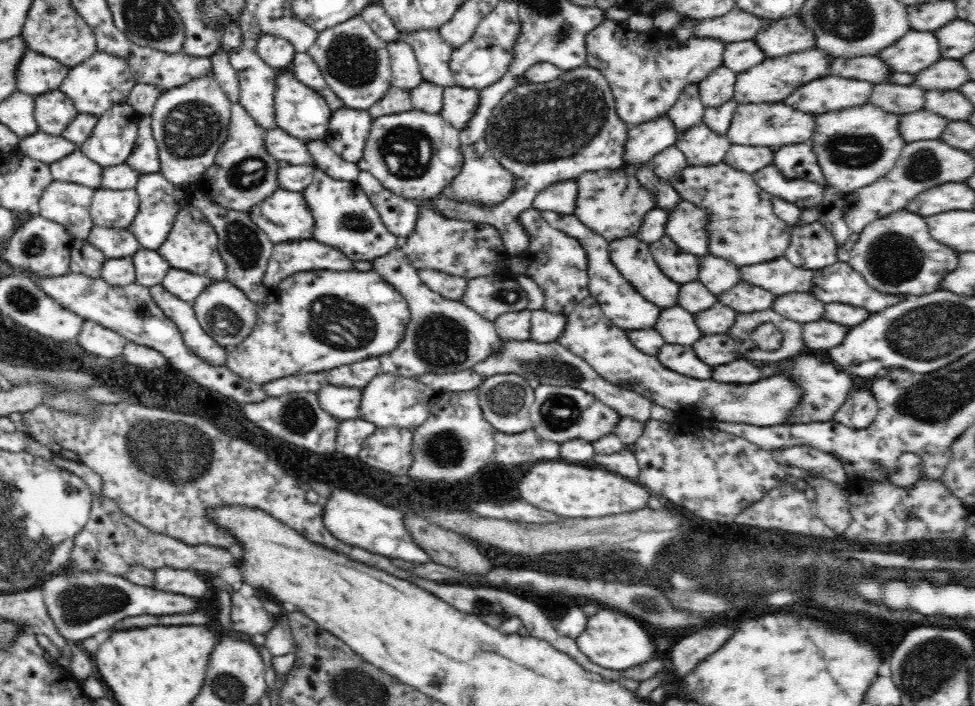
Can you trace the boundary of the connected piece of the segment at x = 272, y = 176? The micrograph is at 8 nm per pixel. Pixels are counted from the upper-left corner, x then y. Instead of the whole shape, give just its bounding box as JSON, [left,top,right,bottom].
[200,102,281,211]

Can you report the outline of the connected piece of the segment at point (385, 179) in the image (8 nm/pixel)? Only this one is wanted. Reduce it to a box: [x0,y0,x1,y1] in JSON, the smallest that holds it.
[357,108,464,202]

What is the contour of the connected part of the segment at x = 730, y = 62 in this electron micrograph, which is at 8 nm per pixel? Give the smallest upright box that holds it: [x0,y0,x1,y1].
[723,41,766,74]

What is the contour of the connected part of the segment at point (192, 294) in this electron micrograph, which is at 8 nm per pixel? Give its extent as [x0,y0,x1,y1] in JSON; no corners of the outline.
[161,268,213,302]

